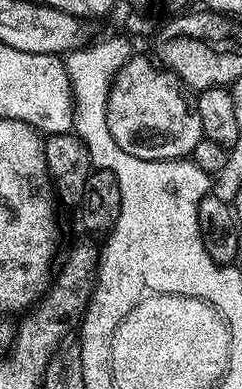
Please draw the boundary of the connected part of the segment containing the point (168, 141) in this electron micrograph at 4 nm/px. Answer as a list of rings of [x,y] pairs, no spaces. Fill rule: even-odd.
[[[140,56],[130,58],[114,76],[113,87],[109,90],[107,128],[111,136],[115,136],[115,144],[119,144],[123,152],[131,152],[131,156],[139,156],[139,160],[166,162],[168,158],[184,159],[192,155],[195,144],[199,144],[203,135],[199,124],[199,112],[188,96],[190,97],[186,87],[182,86],[175,75],[151,62],[149,64]]]

